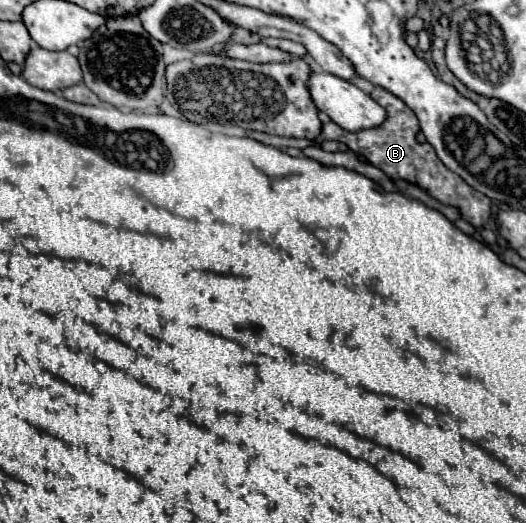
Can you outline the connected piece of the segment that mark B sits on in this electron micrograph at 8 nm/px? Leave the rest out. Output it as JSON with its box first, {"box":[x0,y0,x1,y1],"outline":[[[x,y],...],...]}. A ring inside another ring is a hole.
{"box":[318,88,490,228],"outline":[[[374,88],[372,98],[388,112],[388,118],[380,128],[362,130],[362,132],[346,132],[338,124],[328,122],[328,124],[322,126],[322,134],[318,136],[318,142],[336,140],[336,142],[348,144],[348,148],[352,152],[364,154],[370,164],[378,166],[392,180],[402,178],[402,180],[406,180],[410,184],[418,184],[422,190],[426,190],[438,202],[446,204],[446,206],[456,206],[460,210],[460,216],[466,222],[470,222],[472,226],[476,226],[476,228],[482,226],[484,218],[490,218],[490,198],[476,192],[460,176],[450,172],[438,160],[438,156],[436,156],[436,152],[434,152],[434,148],[430,144],[418,144],[416,142],[416,134],[420,131],[418,118],[400,98],[396,98],[394,94],[390,94],[384,88]]]}

